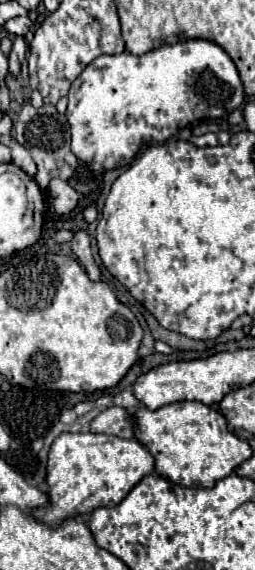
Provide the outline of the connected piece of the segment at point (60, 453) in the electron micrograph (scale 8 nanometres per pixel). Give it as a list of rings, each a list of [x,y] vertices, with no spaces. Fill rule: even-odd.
[[[91,431],[61,433],[49,451],[49,505],[37,509],[35,517],[49,525],[57,525],[63,517],[91,513],[97,507],[115,507],[145,475],[151,475],[153,471],[155,459],[137,439],[121,439]]]

